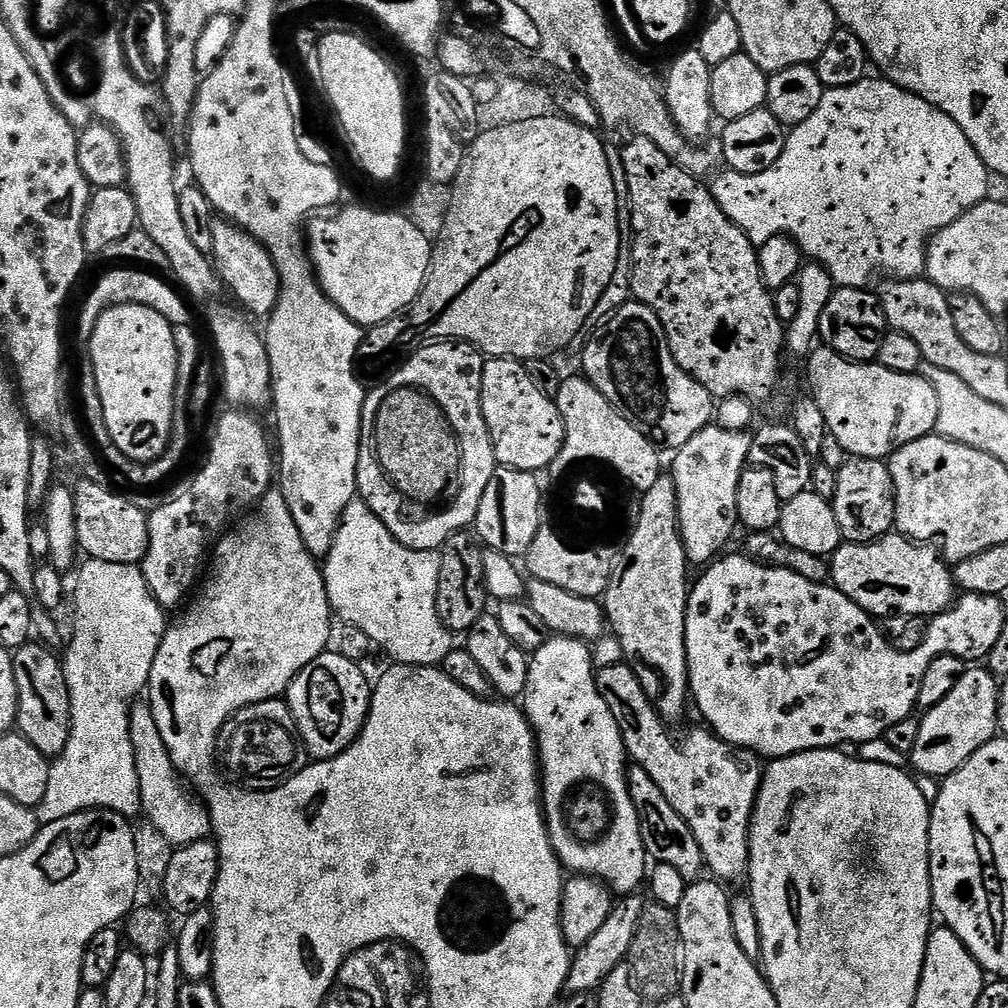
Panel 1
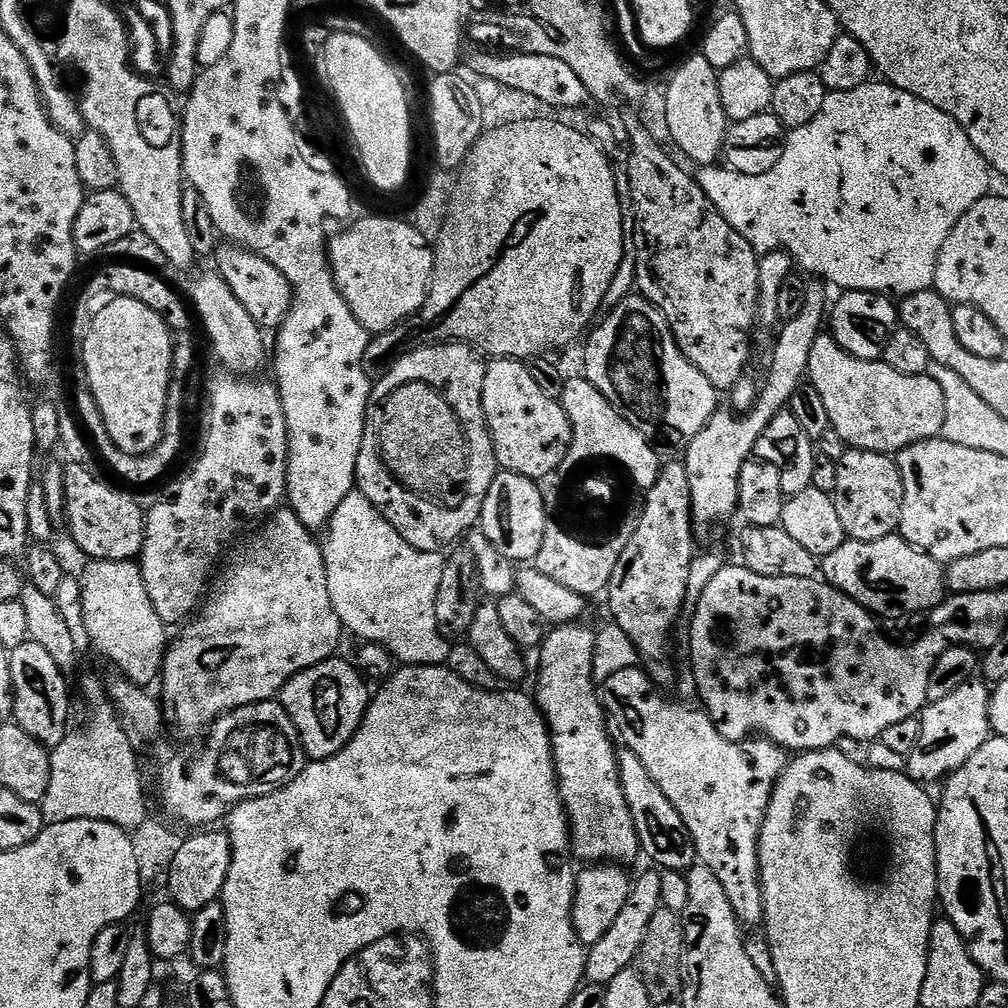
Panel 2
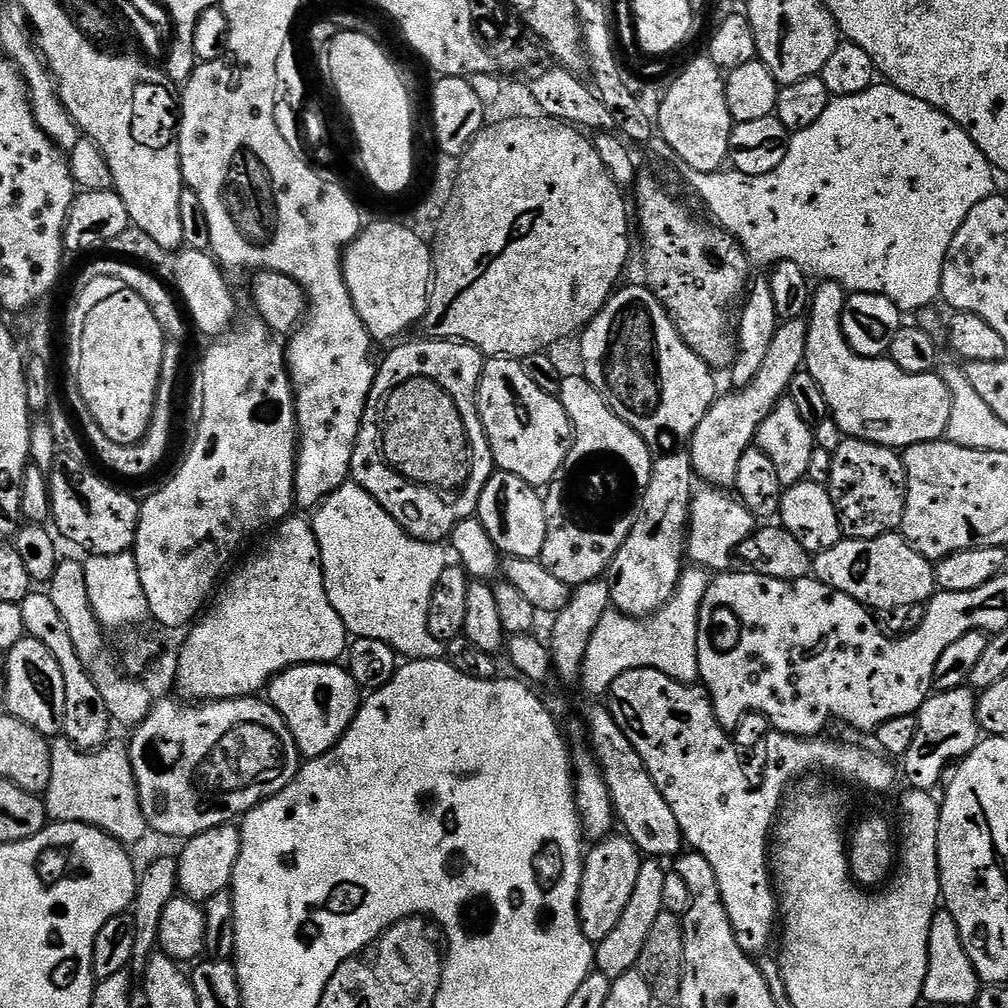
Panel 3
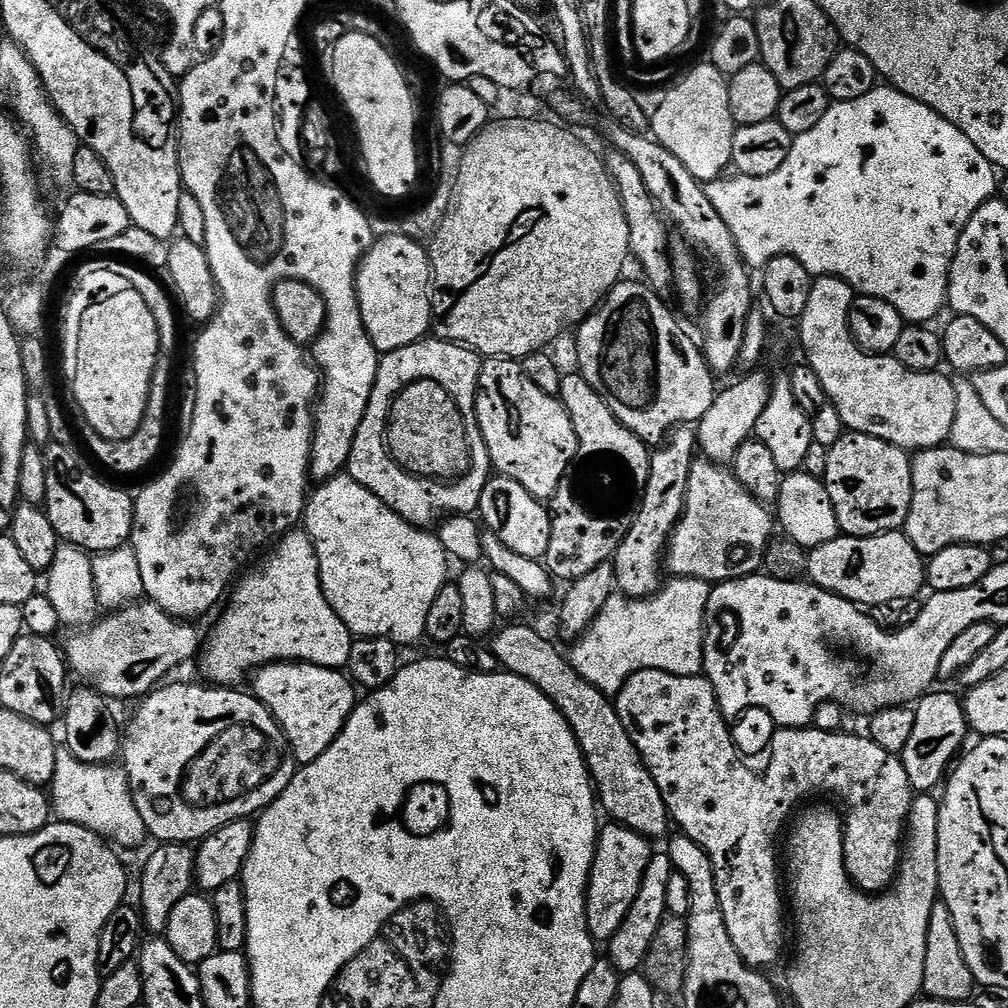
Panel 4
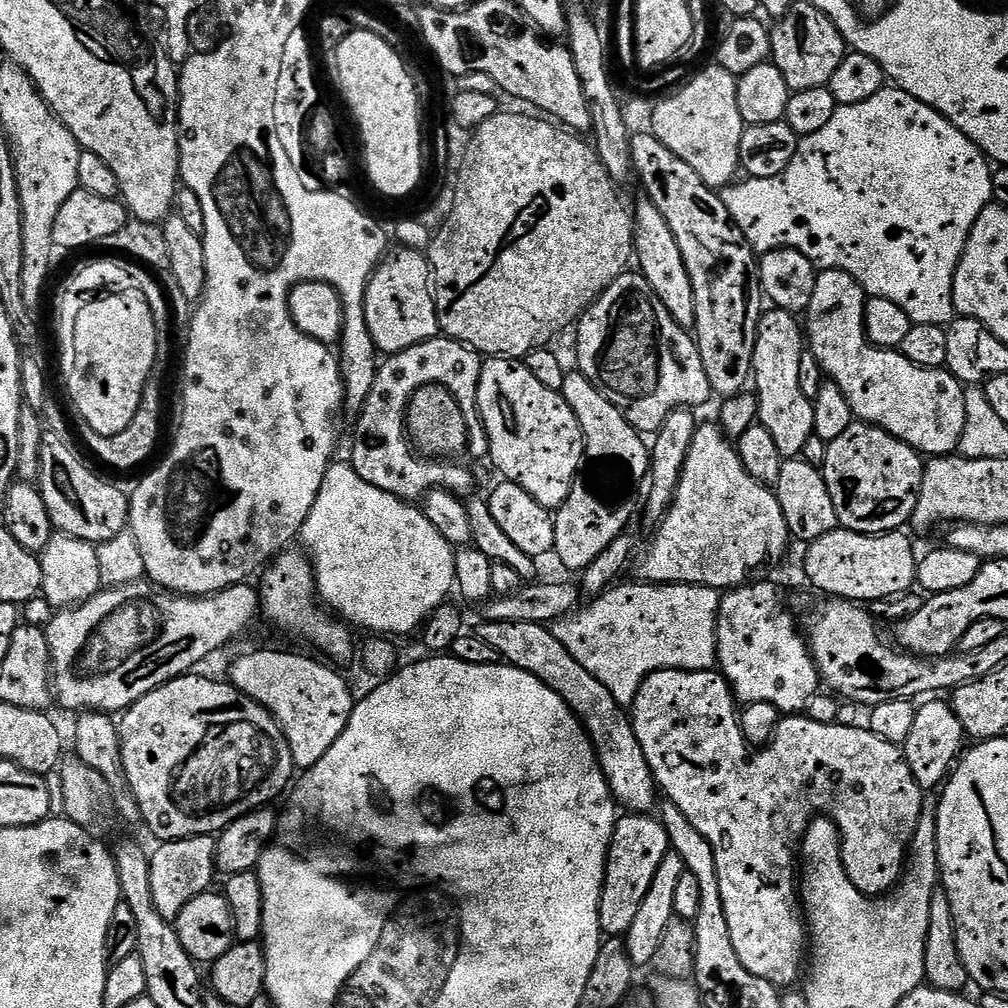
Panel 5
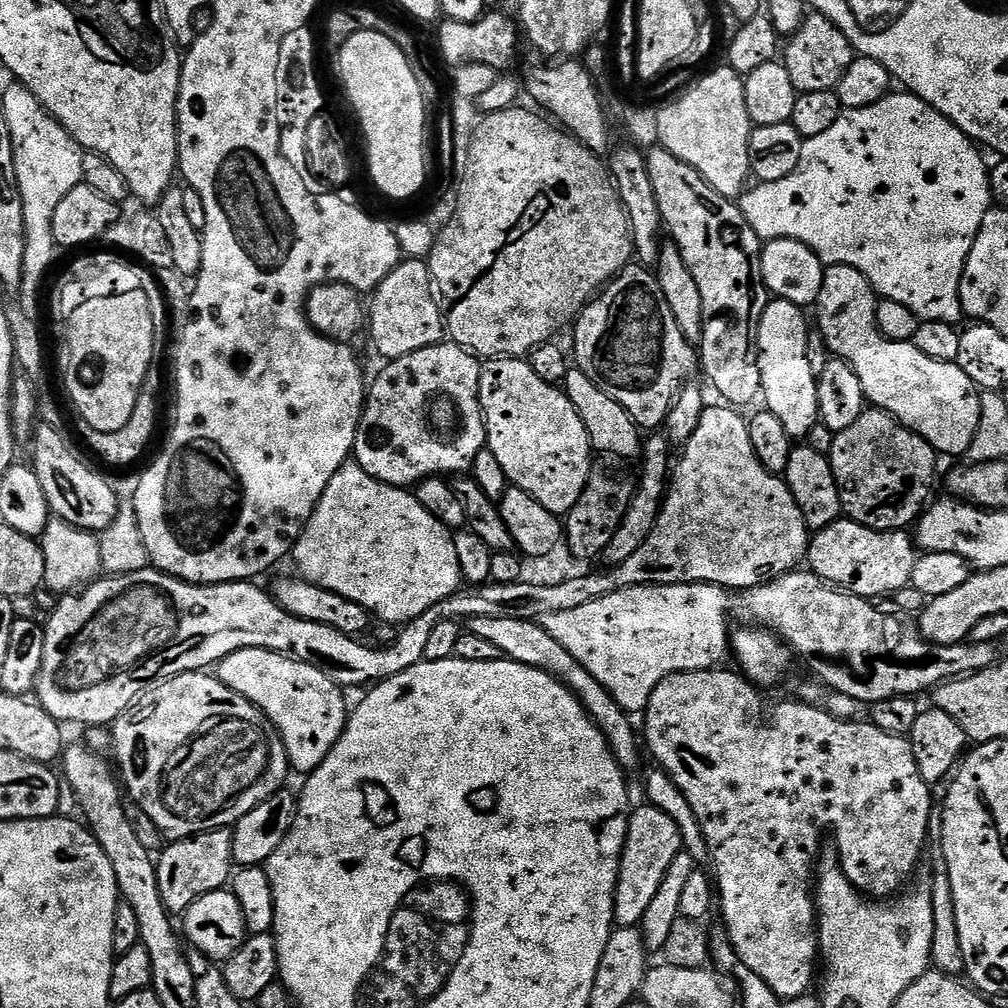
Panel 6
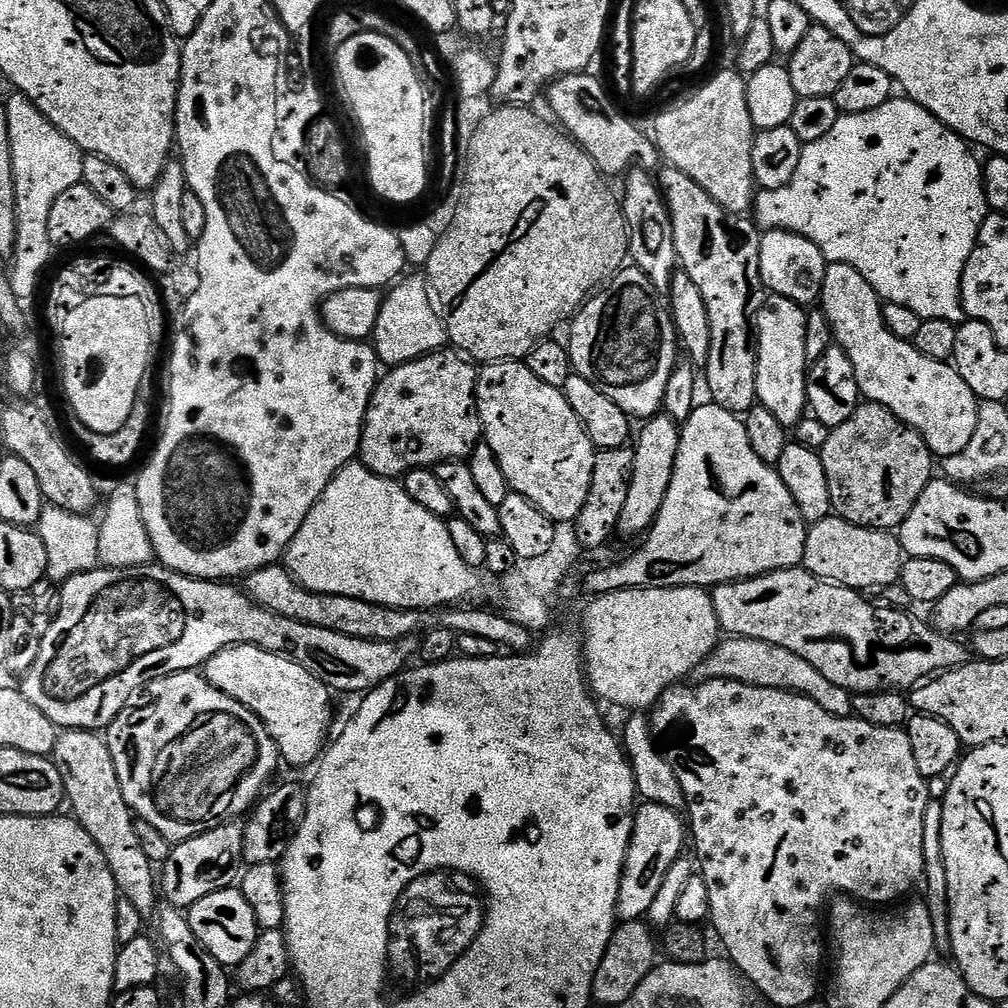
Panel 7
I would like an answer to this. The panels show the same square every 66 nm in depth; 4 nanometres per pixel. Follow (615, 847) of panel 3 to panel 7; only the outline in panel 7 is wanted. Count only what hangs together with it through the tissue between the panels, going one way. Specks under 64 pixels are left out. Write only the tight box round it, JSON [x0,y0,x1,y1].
[616,802,686,921]

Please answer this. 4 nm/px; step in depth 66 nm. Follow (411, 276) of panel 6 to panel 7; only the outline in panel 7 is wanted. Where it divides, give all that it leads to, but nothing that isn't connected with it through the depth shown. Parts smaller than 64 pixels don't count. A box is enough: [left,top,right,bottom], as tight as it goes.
[370,275,449,366]

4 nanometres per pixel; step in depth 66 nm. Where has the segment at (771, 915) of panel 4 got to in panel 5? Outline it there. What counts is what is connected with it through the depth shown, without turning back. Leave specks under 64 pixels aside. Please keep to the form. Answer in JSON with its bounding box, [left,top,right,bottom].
[630,668,926,986]

